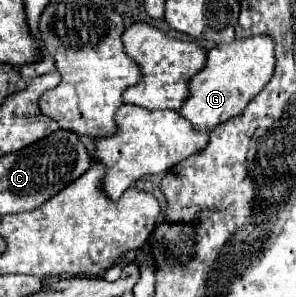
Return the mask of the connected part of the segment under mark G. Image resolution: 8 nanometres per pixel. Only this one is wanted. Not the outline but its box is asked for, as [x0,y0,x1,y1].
[178,36,274,130]

